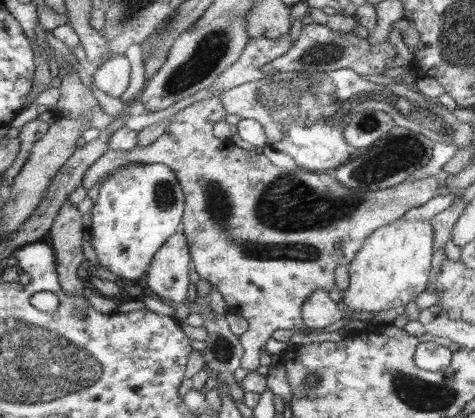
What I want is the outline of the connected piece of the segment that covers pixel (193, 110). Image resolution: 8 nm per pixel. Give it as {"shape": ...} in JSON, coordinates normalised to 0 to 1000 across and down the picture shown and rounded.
{"shape":[[[613,81],[581,96],[541,91],[524,96],[507,136],[455,187],[438,208],[446,215],[429,239],[408,244],[371,268],[371,287],[356,297],[345,321],[314,349],[286,349],[272,361],[225,356],[175,419],[173,443],[183,457],[223,428],[232,411],[272,388],[341,392],[360,402],[389,464],[385,510],[385,555],[411,634],[411,651],[427,670],[438,670],[465,699],[480,727],[480,742],[505,751],[522,766],[522,787],[507,801],[505,821],[514,833],[507,878],[524,890],[549,888],[545,847],[579,789],[638,792],[646,787],[636,758],[636,732],[663,694],[693,699],[707,679],[705,641],[733,639],[747,610],[760,598],[768,572],[821,531],[851,517],[867,493],[895,488],[918,464],[926,419],[865,426],[823,450],[802,455],[739,455],[705,431],[699,409],[672,416],[627,400],[600,407],[579,397],[554,366],[524,361],[495,347],[480,330],[459,330],[453,301],[480,280],[461,220],[486,215],[514,196],[552,189],[558,153],[594,134],[613,117]]]}

